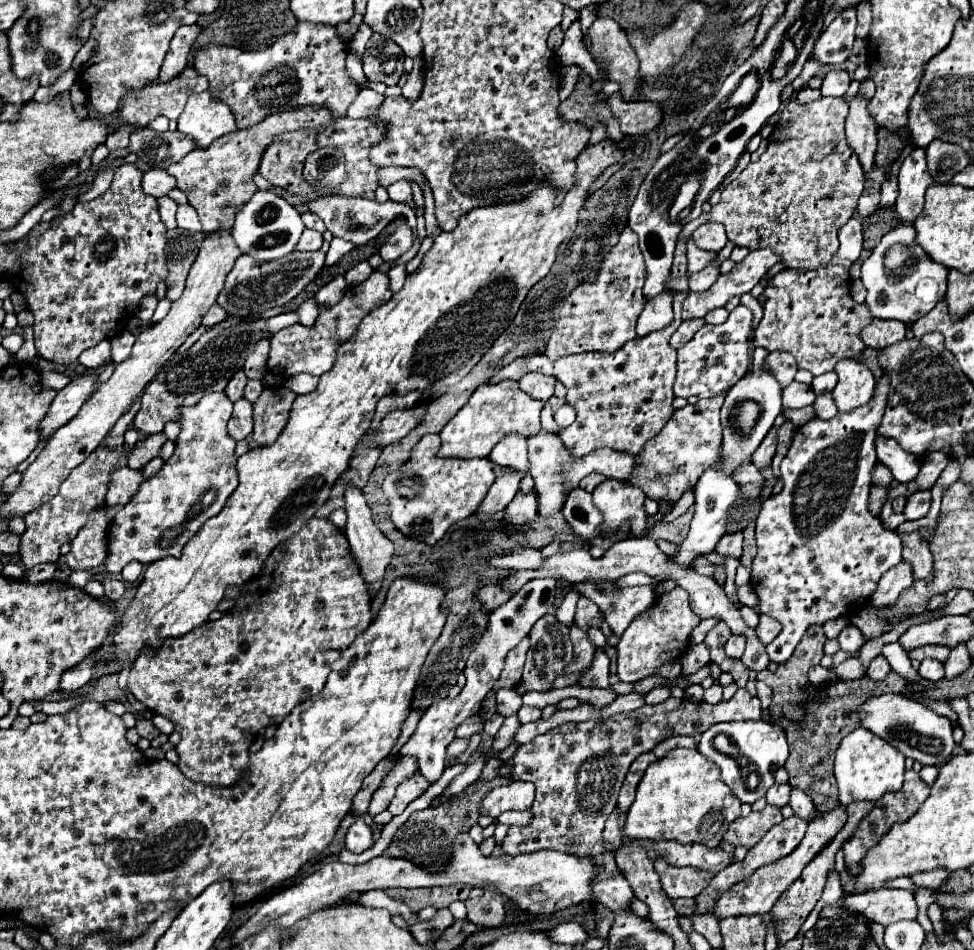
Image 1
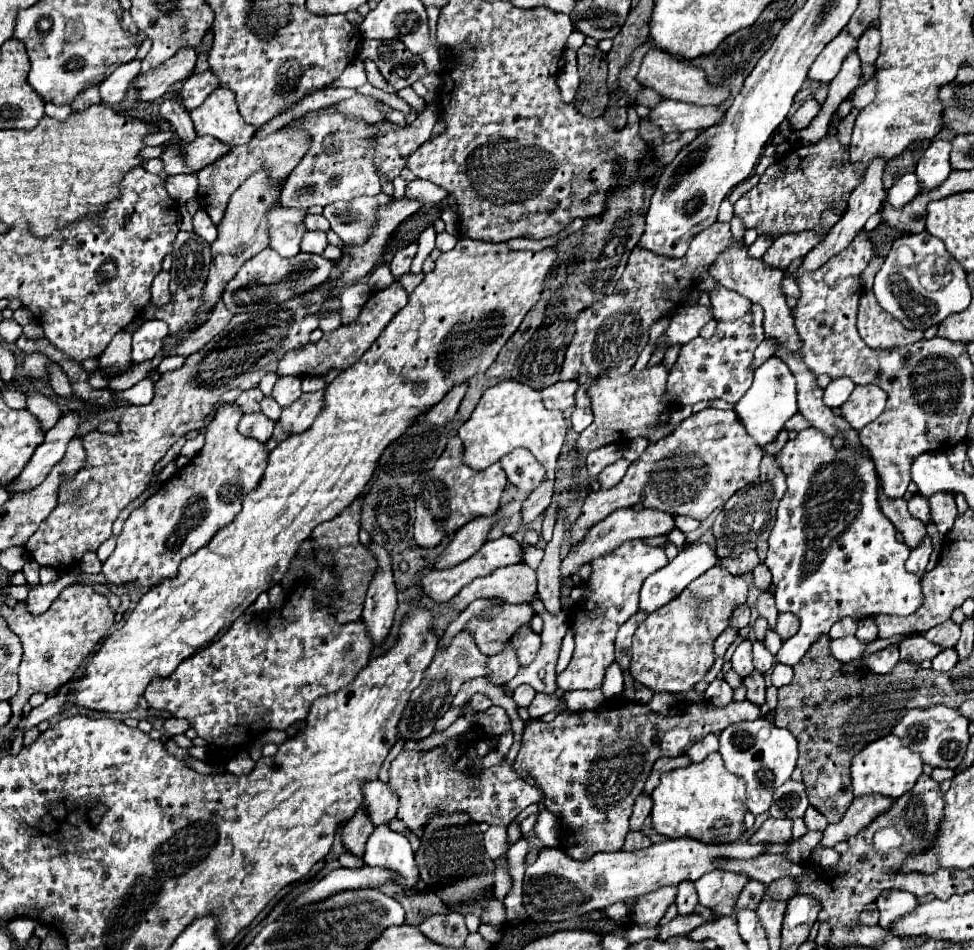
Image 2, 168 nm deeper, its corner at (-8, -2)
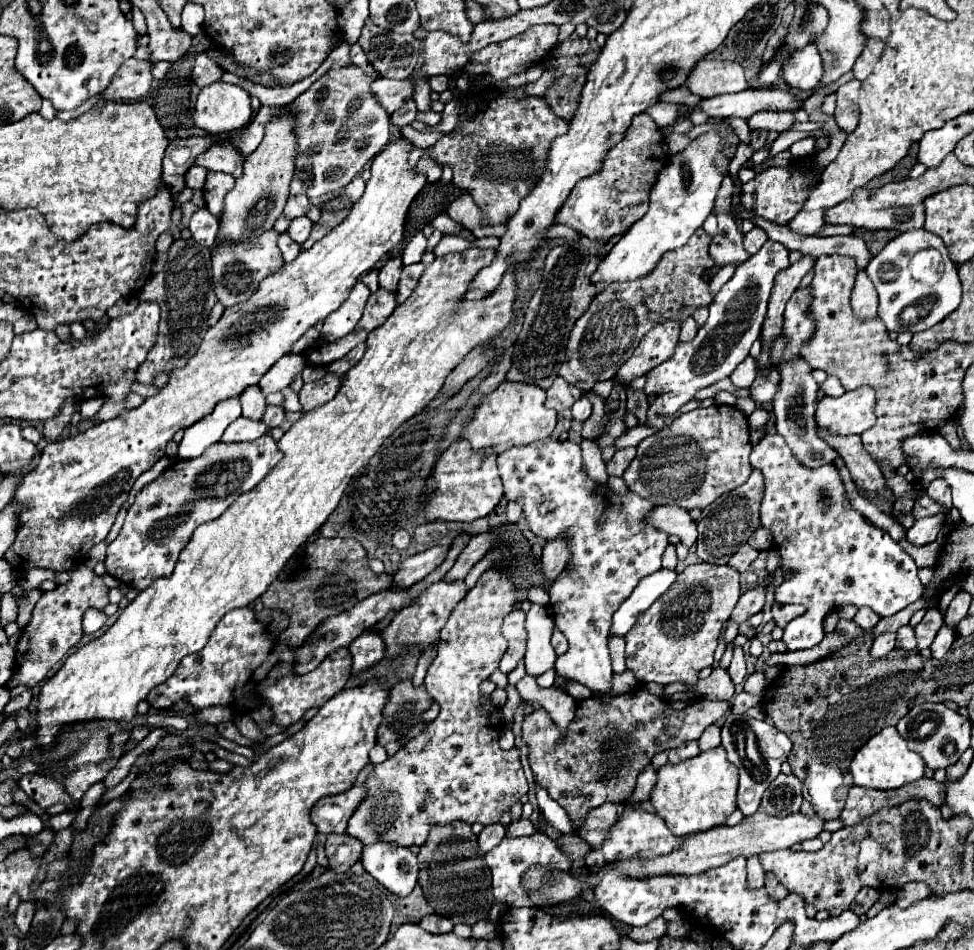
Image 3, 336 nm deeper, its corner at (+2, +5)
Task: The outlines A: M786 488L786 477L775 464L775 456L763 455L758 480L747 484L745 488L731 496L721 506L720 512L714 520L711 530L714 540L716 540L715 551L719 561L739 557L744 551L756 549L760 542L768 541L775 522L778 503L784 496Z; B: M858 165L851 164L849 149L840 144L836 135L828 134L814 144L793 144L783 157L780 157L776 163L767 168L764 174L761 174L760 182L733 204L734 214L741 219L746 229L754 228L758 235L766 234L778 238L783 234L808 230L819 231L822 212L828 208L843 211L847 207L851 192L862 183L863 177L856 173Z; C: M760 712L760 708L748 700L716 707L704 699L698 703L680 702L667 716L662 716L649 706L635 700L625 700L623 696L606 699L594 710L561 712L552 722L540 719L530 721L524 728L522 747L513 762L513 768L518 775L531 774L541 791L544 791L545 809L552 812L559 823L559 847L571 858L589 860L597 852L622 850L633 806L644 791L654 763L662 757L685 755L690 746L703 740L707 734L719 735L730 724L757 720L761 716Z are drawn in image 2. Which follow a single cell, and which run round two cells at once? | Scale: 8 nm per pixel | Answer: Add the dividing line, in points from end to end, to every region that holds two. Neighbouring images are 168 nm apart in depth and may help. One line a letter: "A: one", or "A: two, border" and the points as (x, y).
A: one
B: one
C: one

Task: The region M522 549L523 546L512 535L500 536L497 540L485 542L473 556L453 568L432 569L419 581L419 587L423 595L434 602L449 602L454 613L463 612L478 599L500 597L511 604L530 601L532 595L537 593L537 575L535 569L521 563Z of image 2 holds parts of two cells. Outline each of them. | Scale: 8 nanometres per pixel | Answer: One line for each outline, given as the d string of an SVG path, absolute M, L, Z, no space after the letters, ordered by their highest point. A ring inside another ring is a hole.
M512 535L500 536L497 540L485 542L482 547L476 551L468 560L445 570L434 570L428 572L422 580L419 581L419 587L423 595L430 597L434 602L449 602L450 599L458 595L458 592L470 584L472 580L481 576L488 576L496 568L510 566L521 563L523 546L521 546Z
M519 563L496 568L488 576L472 580L449 600L449 605L454 613L461 613L474 600L500 597L508 603L519 604L530 601L534 593L537 593L536 570Z

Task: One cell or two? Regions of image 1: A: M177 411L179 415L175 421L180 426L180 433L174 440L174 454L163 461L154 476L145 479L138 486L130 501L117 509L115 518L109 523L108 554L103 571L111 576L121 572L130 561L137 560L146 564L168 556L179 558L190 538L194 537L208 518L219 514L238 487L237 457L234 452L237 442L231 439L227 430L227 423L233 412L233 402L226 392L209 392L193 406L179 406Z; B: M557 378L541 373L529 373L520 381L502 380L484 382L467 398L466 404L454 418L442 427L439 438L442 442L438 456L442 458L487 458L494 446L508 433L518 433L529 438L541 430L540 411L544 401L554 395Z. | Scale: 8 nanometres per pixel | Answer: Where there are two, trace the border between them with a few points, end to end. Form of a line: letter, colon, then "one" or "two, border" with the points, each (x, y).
A: one
B: two, border (519, 381), (518, 385), (525, 393), (543, 401)

